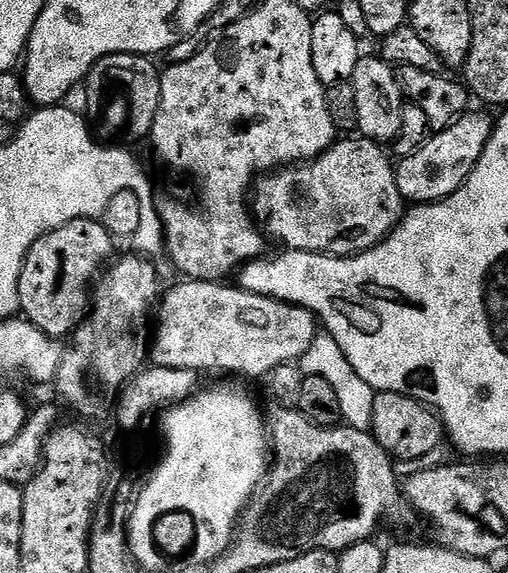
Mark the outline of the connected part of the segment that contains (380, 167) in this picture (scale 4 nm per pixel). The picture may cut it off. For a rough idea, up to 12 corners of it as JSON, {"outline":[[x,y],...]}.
{"outline":[[340,138],[254,184],[285,249],[356,256],[406,201],[381,145]]}

